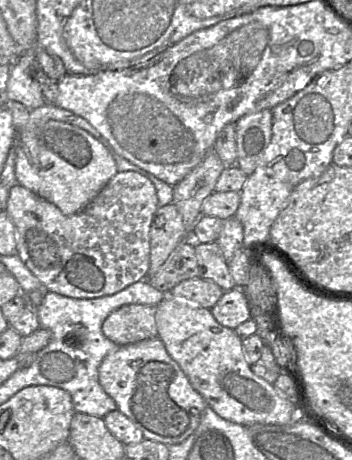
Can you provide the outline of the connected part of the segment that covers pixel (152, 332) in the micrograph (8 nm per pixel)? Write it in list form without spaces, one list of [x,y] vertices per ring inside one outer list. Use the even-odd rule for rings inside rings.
[[[142,304],[121,306],[104,320],[103,334],[118,346],[158,338],[156,306]]]

